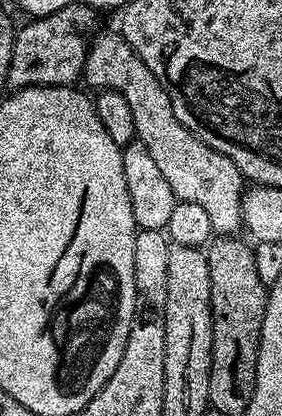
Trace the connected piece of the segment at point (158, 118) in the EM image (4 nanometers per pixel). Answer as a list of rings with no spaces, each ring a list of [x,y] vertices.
[[[120,33],[101,34],[90,41],[85,56],[84,81],[101,90],[117,90],[131,104],[131,116],[135,116],[136,141],[142,142],[155,159],[159,172],[163,172],[171,192],[175,192],[178,202],[194,202],[207,212],[211,219],[214,235],[233,236],[243,226],[241,200],[247,189],[247,180],[230,158],[215,152],[215,148],[199,140],[175,116],[171,100],[163,84],[143,64],[143,60],[127,44]]]

